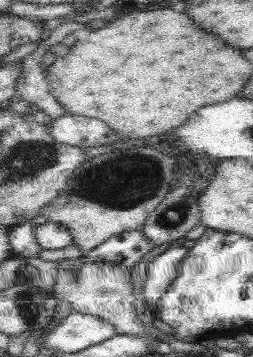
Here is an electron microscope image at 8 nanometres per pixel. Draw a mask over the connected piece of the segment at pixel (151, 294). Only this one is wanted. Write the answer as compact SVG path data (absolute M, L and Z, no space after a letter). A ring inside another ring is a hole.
M177 243L147 264L147 280L143 284L143 304L154 310L167 287L179 274L180 260L190 248Z

